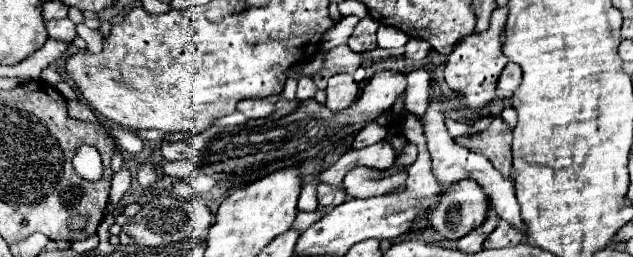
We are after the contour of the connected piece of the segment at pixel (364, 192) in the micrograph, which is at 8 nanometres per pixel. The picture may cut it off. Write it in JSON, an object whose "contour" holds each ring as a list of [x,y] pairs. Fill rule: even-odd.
{"contour":[[[358,166],[346,174],[344,188],[346,188],[348,196],[352,196],[352,198],[370,198],[370,196],[378,196],[384,192],[388,194],[388,192],[396,190],[398,186],[404,184],[404,178],[406,178],[406,172],[382,178],[382,170]]]}

